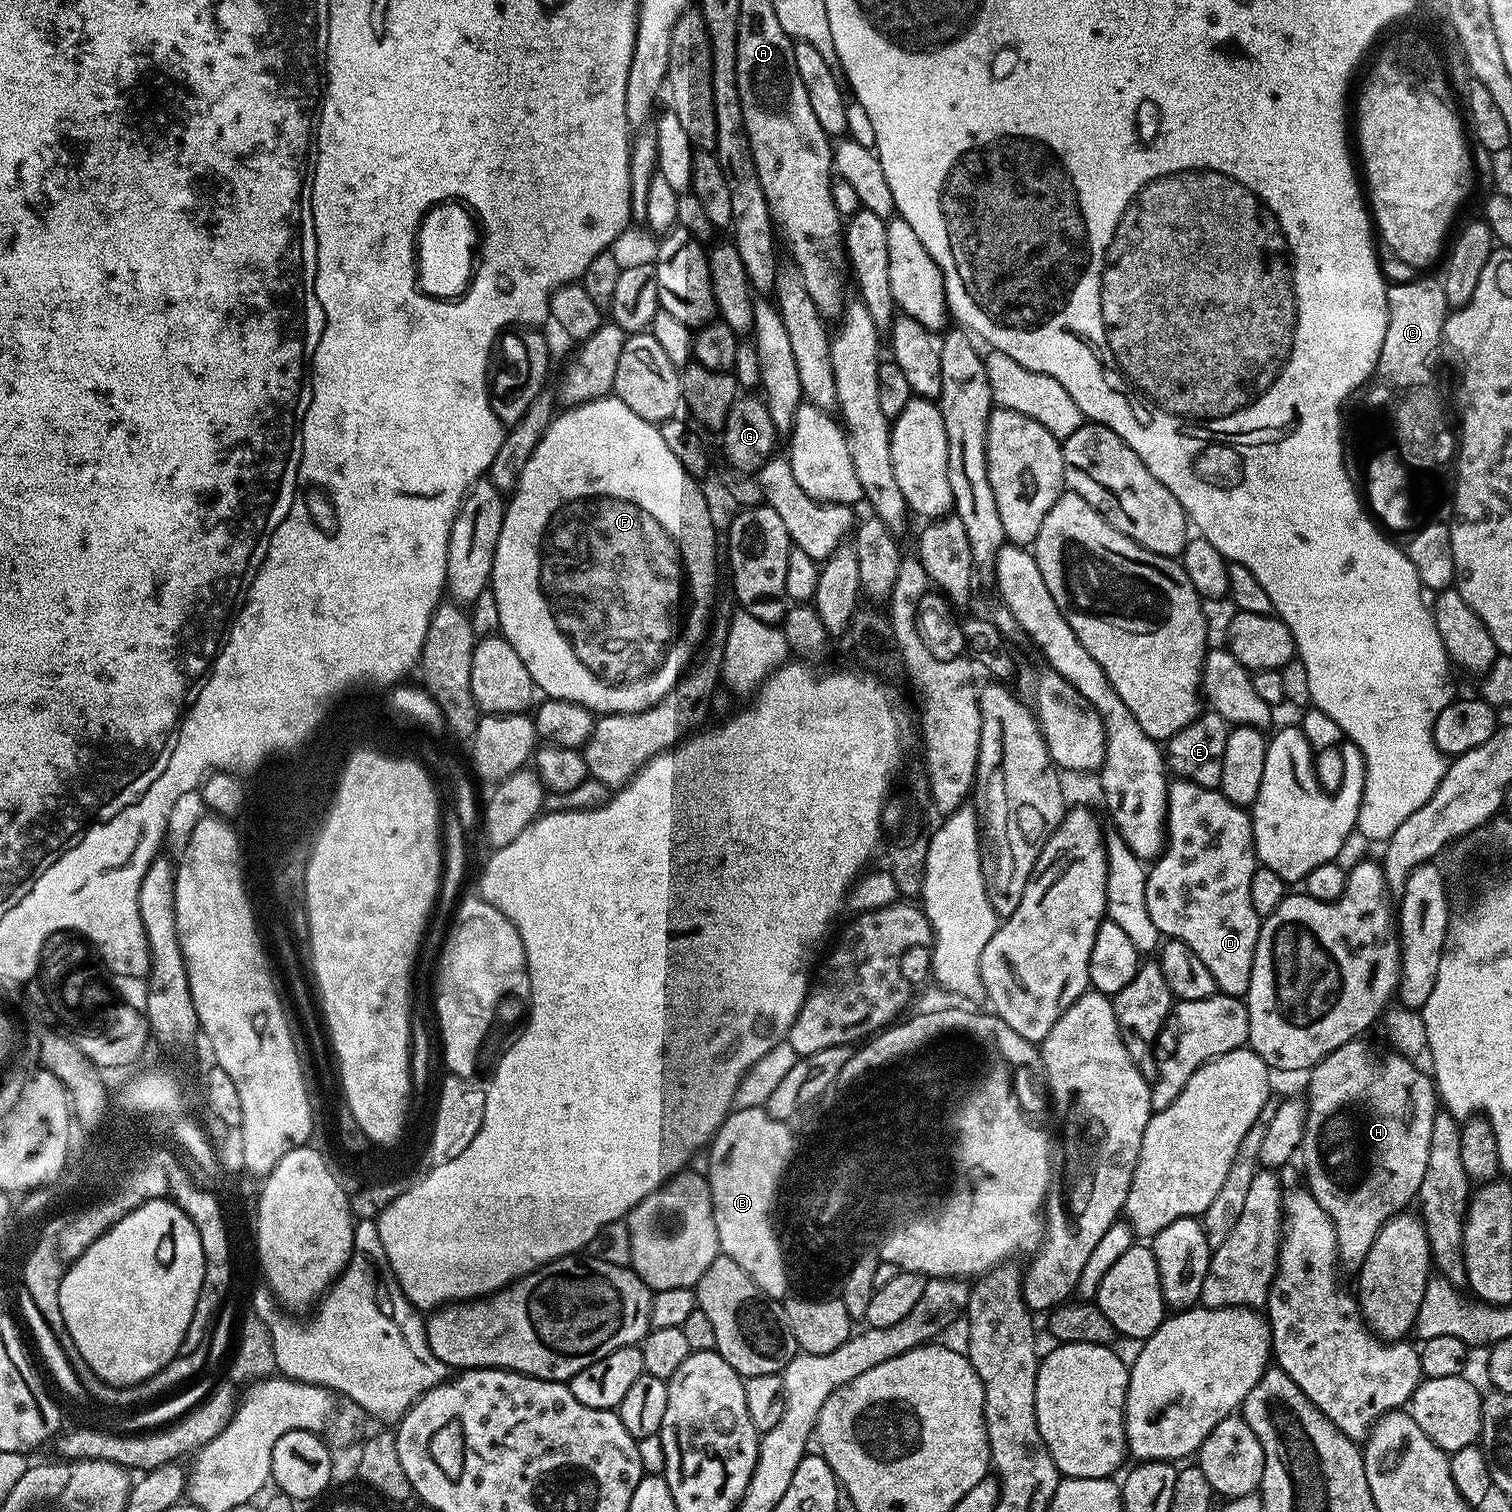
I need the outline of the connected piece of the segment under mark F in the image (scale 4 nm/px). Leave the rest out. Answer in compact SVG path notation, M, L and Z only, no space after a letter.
M614 394L591 400L585 404L565 407L563 411L552 417L546 434L542 434L538 446L534 446L534 454L530 454L530 462L526 462L526 466L522 470L520 484L516 487L516 491L511 493L504 509L502 534L498 534L498 550L494 554L492 583L490 585L498 604L499 635L504 636L506 642L510 642L510 646L514 646L514 651L518 654L518 658L522 658L526 670L530 670L530 678L533 684L547 699L574 702L578 706L588 708L594 714L611 714L613 712L634 714L662 702L662 698L666 698L666 694L670 694L672 687L688 671L698 649L705 643L706 637L709 635L710 619L708 620L708 615L712 612L712 595L716 592L716 528L712 525L712 512L708 509L708 500L704 497L703 490L696 484L699 483L682 466L682 462L678 462L678 458L674 458L674 453L666 447L666 442L662 439L659 427L638 418L638 414L634 414L634 410L630 410L630 406L626 406L626 402L622 402Z

